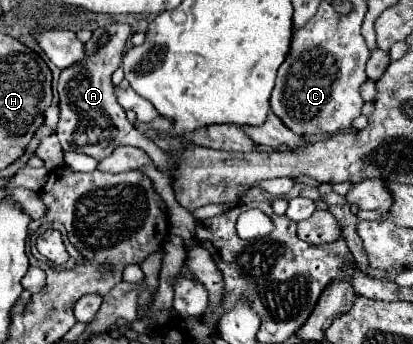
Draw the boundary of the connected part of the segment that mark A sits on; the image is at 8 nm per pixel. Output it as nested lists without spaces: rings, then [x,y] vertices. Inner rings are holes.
[[[112,23],[112,25],[96,29],[92,33],[92,39],[86,43],[90,57],[82,63],[76,63],[76,65],[62,71],[60,81],[58,81],[60,121],[58,121],[56,135],[58,135],[64,151],[84,153],[84,155],[90,155],[98,161],[108,157],[118,145],[140,147],[154,162],[156,169],[170,177],[170,169],[174,167],[170,153],[160,149],[144,133],[140,133],[126,119],[122,105],[114,99],[114,85],[112,85],[110,77],[122,61],[124,47],[126,47],[126,41],[130,35],[132,35],[132,27],[128,23]],[[162,151],[164,151],[164,155],[162,155]]]

